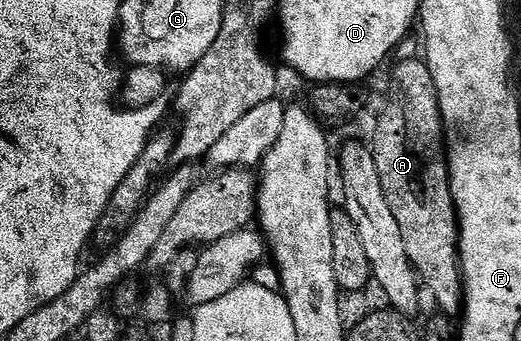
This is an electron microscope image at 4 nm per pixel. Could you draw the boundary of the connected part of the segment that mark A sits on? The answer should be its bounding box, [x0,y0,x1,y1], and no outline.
[371,57,465,319]

